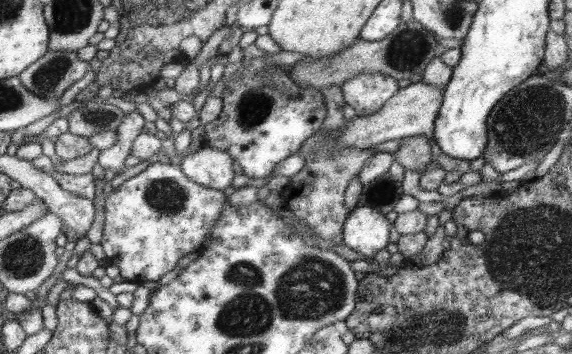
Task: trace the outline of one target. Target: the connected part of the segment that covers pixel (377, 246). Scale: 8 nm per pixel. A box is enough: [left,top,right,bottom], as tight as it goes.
[342,206,391,258]

